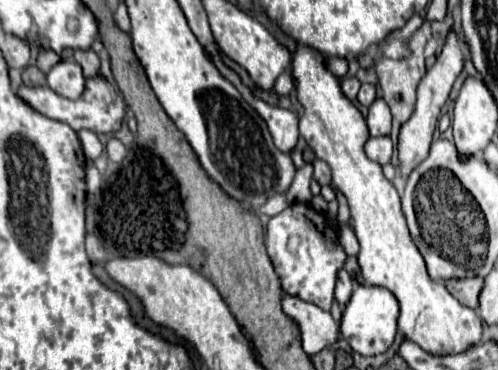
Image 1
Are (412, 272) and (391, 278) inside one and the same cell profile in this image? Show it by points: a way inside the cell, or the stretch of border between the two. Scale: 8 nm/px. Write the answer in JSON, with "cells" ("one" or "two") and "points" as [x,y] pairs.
{"cells":"one","points":[[398,270]]}

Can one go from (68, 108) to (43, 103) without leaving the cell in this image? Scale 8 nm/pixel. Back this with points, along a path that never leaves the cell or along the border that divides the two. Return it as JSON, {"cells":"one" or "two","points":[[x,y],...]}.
{"cells":"one","points":[[57,112]]}

